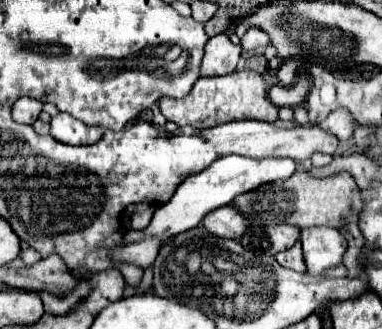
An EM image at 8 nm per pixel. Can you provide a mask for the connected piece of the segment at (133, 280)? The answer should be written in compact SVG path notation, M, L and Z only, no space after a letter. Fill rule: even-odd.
M120 264L118 270L122 272L126 284L130 284L130 286L134 286L134 288L140 284L140 280L142 280L142 268L132 266L132 264Z

